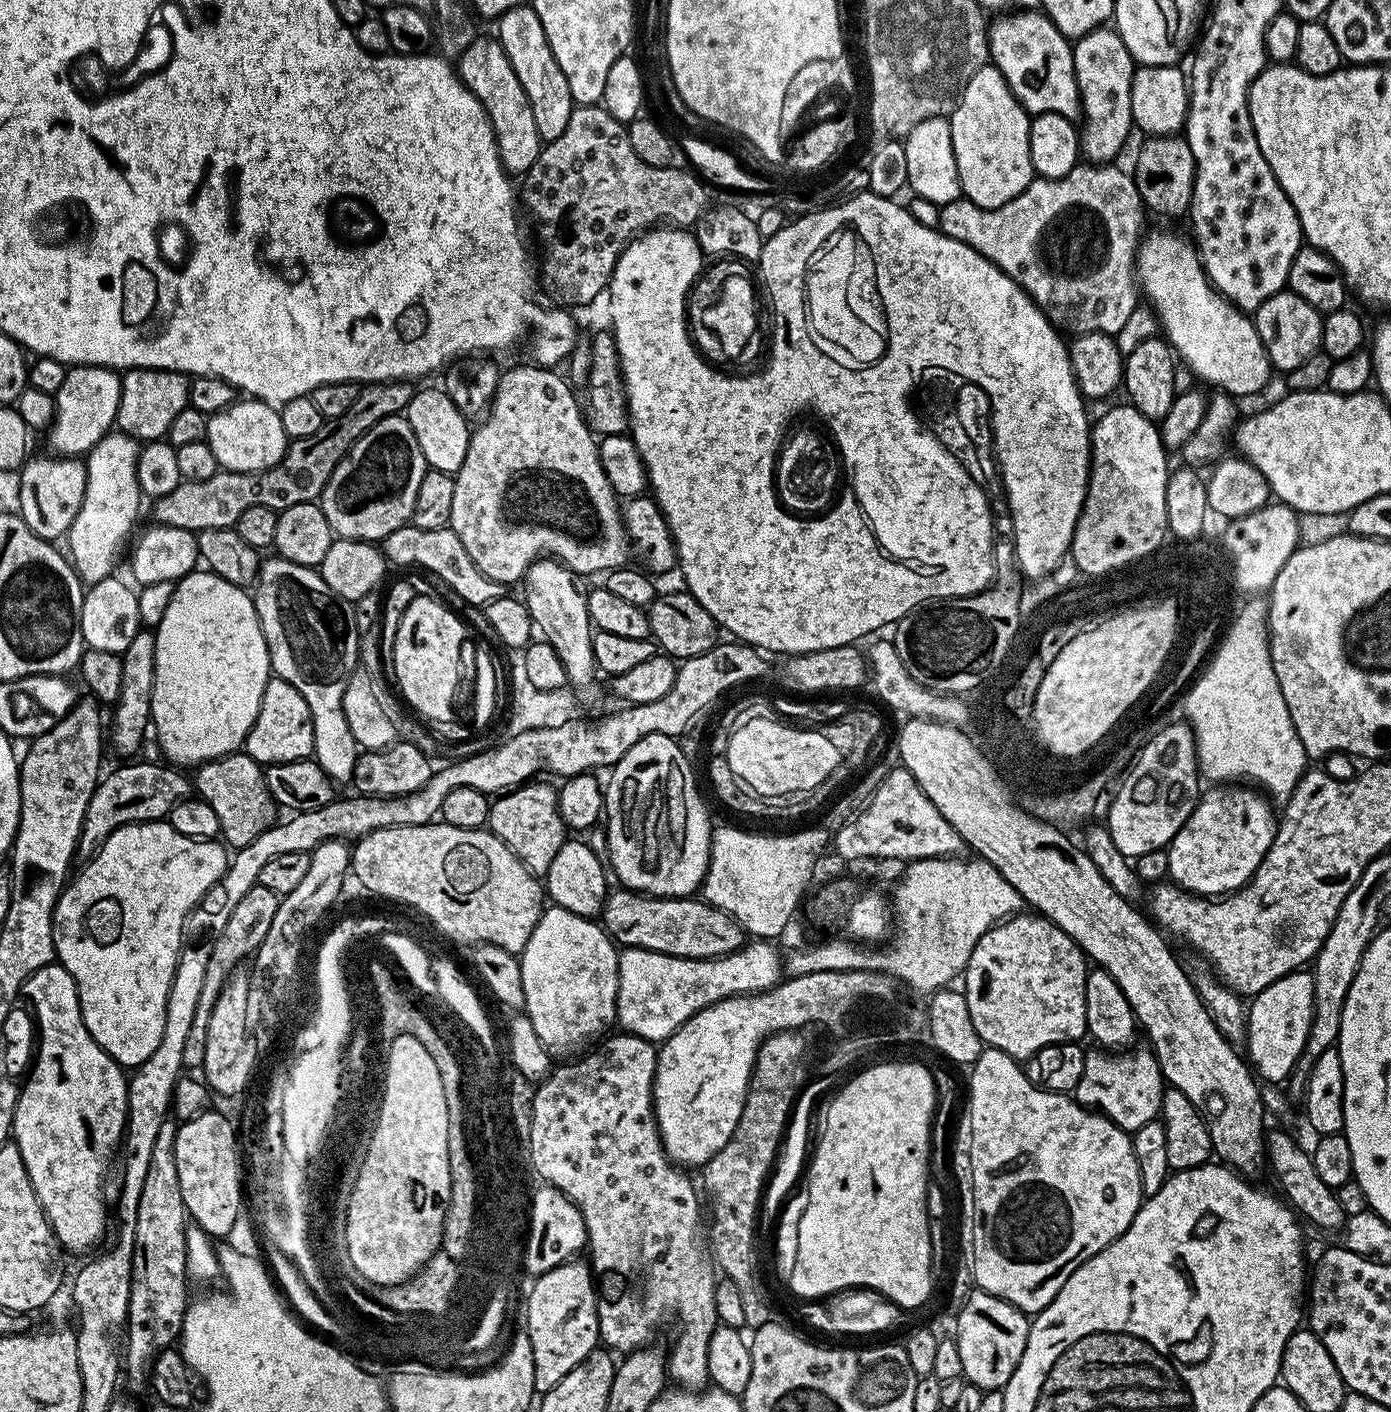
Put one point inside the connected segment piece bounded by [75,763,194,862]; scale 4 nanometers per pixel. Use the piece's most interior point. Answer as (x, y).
(134, 793)

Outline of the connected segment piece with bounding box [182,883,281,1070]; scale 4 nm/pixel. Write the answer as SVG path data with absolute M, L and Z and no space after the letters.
M255 884L242 902L238 902L234 914L230 914L222 934L218 934L218 942L210 950L210 962L206 962L206 979L202 985L202 995L198 998L198 1010L194 1014L194 1026L190 1026L190 1038L186 1038L186 1047L182 1053L185 1069L203 1069L206 1058L206 1034L210 1026L210 1014L220 997L224 985L233 979L236 967L247 958L251 952L259 953L266 942L266 934L270 934L270 926L274 926L274 914L278 914L281 897L274 894L274 890L266 890L266 886Z

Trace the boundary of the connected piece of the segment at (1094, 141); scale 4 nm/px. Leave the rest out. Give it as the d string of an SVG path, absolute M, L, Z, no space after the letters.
M1112 26L1098 27L1079 37L1072 44L1072 57L1082 109L1080 151L1083 159L1093 165L1107 164L1115 161L1134 128L1130 110L1130 86L1137 65L1130 50L1126 50L1126 42L1122 42L1120 33Z

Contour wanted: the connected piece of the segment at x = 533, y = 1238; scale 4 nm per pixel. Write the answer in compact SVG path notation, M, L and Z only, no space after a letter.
M540 1186L530 1196L530 1219L527 1221L526 1243L523 1245L523 1271L532 1272L533 1277L549 1272L579 1257L585 1251L588 1242L586 1226L578 1206L566 1194L557 1188Z

